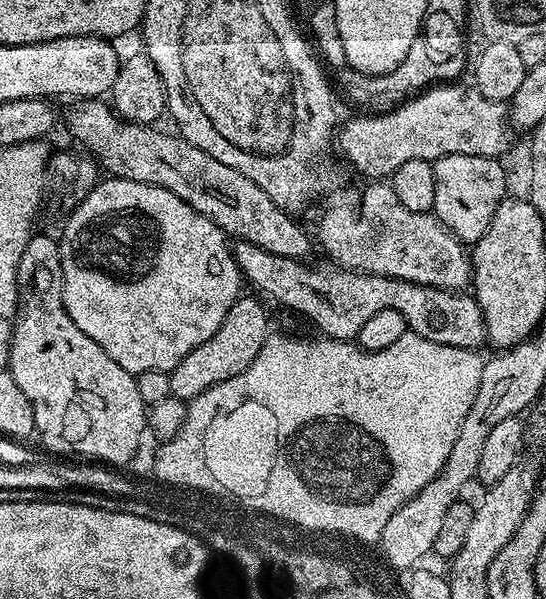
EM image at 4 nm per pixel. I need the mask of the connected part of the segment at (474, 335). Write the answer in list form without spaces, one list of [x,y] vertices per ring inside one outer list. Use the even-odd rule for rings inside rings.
[[[236,240],[233,252],[242,280],[246,284],[248,281],[256,294],[264,293],[277,304],[308,317],[323,332],[320,334],[324,338],[354,342],[361,327],[365,327],[365,322],[377,315],[377,311],[397,311],[401,319],[405,319],[408,330],[421,335],[421,339],[429,339],[429,343],[478,350],[479,344],[487,341],[483,312],[474,296],[466,292],[434,289],[372,273],[356,273],[354,269],[344,269],[334,263],[307,265],[311,263],[273,255],[273,251],[265,251],[247,241]]]

